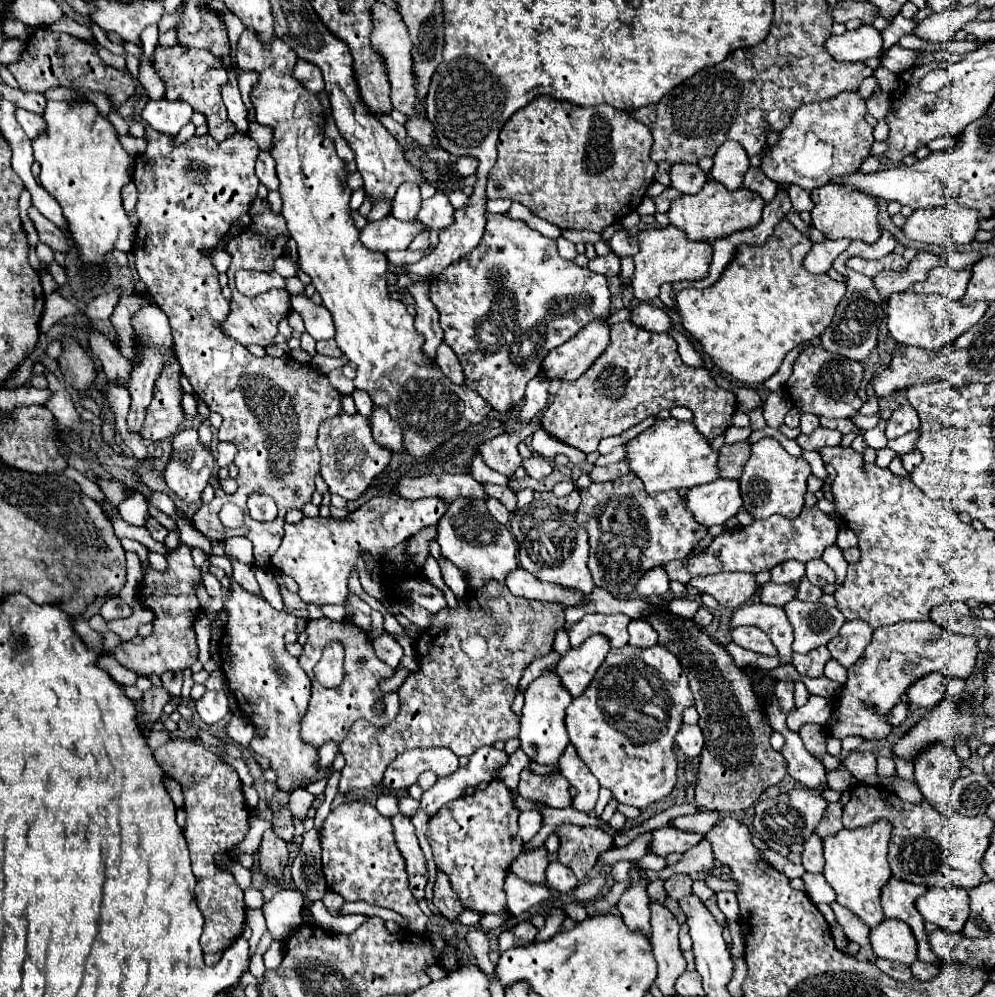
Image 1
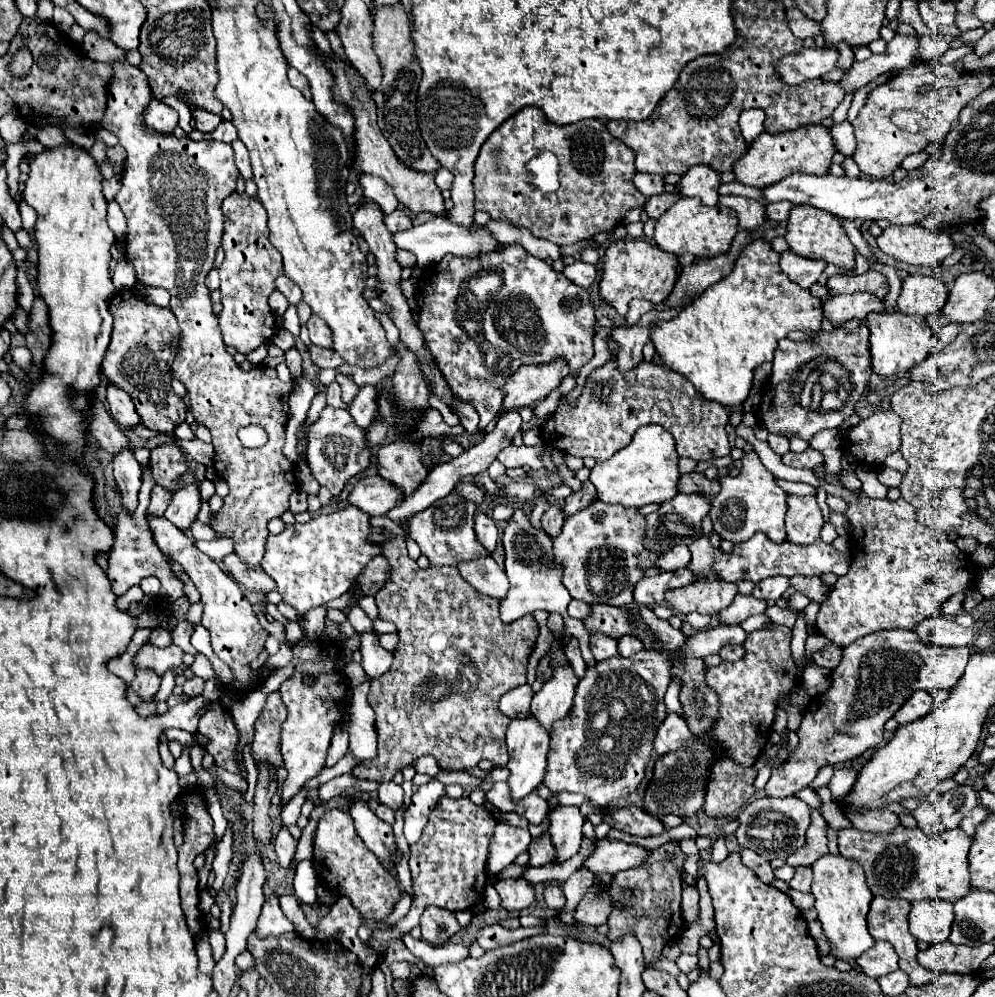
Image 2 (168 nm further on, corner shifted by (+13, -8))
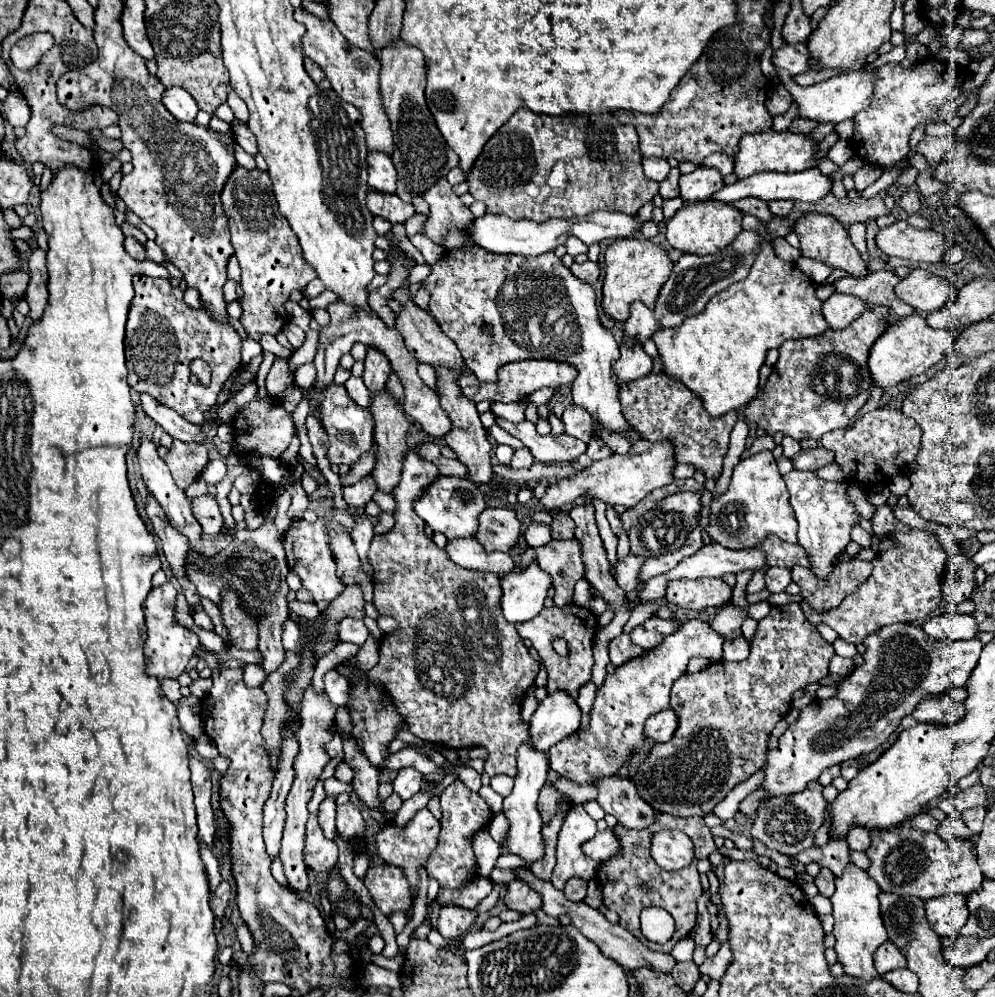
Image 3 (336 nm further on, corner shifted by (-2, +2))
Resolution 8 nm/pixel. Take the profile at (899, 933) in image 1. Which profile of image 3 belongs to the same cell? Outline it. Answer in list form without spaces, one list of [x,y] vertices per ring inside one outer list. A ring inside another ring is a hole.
[[[884,942],[878,946],[878,950],[874,952],[874,968],[878,970],[878,974],[886,974],[890,970],[898,970],[904,968],[906,960],[900,954],[900,950],[892,944],[892,942]]]

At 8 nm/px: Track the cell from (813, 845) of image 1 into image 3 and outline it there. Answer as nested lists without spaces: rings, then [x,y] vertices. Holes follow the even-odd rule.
[[[822,868],[822,874],[814,880],[814,884],[818,886],[818,890],[820,890],[822,896],[832,898],[832,894],[834,894],[834,878],[836,876],[832,872],[828,872],[828,868]]]

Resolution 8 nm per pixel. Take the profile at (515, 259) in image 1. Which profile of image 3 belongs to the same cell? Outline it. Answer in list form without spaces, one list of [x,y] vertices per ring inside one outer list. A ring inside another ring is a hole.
[[[482,248],[450,250],[440,262],[430,266],[430,274],[422,282],[422,288],[430,294],[430,312],[436,318],[438,326],[444,334],[448,334],[452,342],[456,342],[466,366],[478,376],[478,380],[498,380],[498,368],[516,360],[546,358],[566,362],[578,370],[578,376],[572,382],[574,404],[588,410],[600,428],[624,436],[630,444],[642,438],[622,416],[618,384],[612,376],[612,364],[620,358],[618,342],[614,340],[612,332],[606,330],[598,320],[596,294],[592,286],[578,280],[554,252],[526,258],[496,256],[492,252],[484,252]]]

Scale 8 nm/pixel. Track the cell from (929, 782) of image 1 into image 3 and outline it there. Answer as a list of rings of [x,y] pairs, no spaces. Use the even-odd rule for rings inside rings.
[[[954,812],[954,814],[948,814],[948,816],[940,822],[938,836],[940,836],[942,840],[950,842],[950,840],[958,840],[958,838],[966,838],[966,840],[970,840],[974,834],[968,830],[968,826],[964,826],[960,814]]]

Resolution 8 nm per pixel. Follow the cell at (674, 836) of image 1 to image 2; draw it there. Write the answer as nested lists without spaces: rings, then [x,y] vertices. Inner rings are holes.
[[[597,840],[595,852],[583,862],[593,874],[617,874],[621,870],[629,870],[633,866],[641,866],[645,858],[649,858],[649,848],[615,842],[615,840]]]

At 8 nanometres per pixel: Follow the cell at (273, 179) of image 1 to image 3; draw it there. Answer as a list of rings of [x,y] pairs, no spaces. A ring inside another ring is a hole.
[[[232,124],[232,134],[234,134],[234,140],[238,142],[238,146],[242,146],[248,154],[254,156],[258,152],[256,138],[252,136],[252,132],[248,130],[246,124]]]

